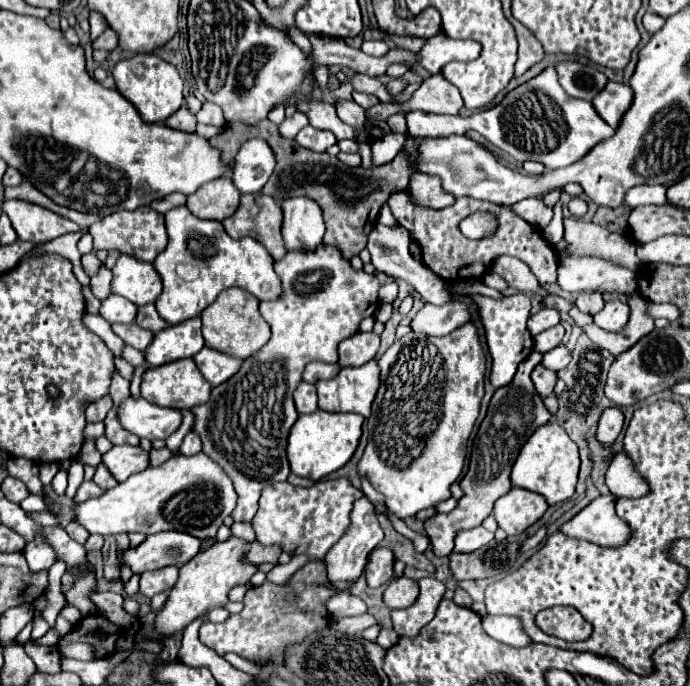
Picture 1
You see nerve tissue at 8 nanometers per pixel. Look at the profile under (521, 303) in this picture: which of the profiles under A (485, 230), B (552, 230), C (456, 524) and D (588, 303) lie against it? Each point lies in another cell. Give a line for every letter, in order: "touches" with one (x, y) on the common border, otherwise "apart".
A: apart
B: apart
C: touches (515, 371)
D: apart

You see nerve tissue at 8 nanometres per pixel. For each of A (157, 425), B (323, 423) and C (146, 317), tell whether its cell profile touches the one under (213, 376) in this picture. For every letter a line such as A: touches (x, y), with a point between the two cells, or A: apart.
A: apart
B: apart
C: apart

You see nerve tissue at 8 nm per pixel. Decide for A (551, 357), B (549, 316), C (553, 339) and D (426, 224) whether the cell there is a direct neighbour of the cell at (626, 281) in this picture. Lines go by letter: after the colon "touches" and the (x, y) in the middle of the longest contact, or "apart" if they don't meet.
A: apart
B: apart
C: apart
D: touches (556, 269)

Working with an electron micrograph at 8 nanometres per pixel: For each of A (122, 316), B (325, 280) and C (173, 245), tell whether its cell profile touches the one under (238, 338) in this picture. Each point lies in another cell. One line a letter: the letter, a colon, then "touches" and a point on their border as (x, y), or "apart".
A: apart
B: touches (269, 328)
C: touches (227, 289)

